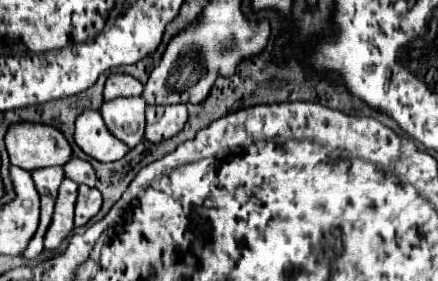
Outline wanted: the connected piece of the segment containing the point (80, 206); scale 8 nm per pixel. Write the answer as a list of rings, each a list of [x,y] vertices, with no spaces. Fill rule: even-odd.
[[[86,184],[78,186],[78,200],[76,200],[76,226],[84,226],[90,218],[98,214],[102,206],[102,194],[96,188]]]

